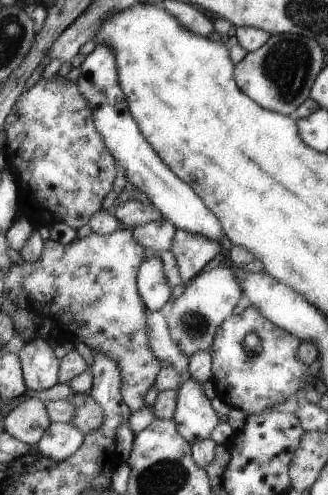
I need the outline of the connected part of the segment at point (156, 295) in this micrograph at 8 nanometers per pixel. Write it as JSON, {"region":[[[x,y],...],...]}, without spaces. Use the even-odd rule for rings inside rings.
{"region":[[[158,254],[149,255],[139,267],[137,288],[148,311],[158,311],[172,297],[170,284],[164,271],[163,261]]]}

